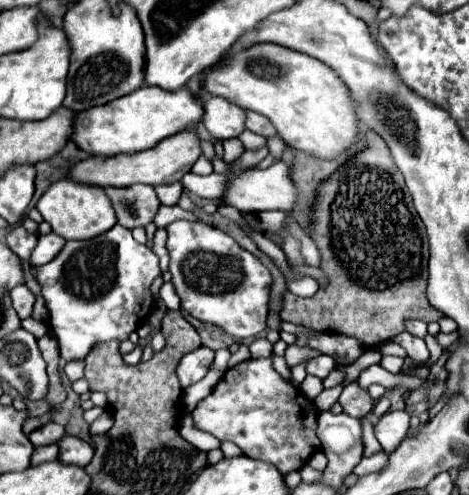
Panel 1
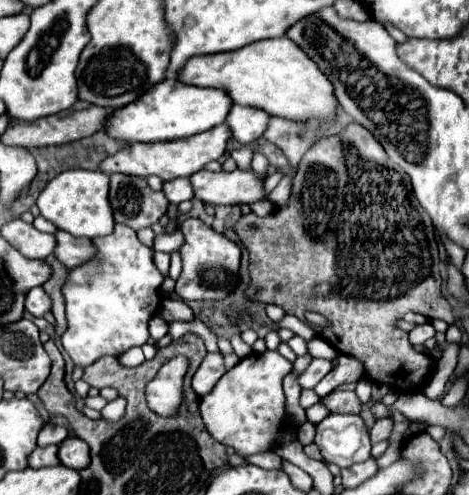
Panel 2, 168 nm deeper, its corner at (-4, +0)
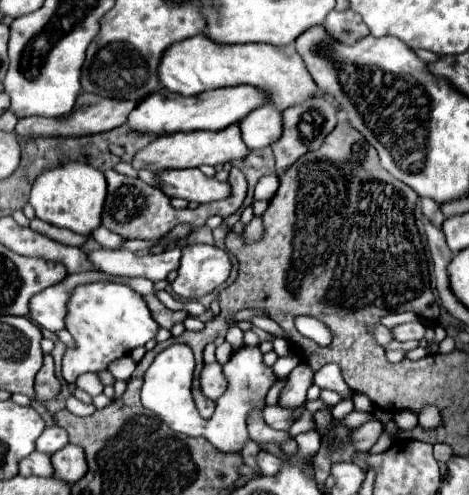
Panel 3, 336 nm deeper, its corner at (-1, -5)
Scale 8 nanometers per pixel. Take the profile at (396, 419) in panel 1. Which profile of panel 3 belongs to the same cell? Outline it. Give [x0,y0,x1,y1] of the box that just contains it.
[350,420,384,452]

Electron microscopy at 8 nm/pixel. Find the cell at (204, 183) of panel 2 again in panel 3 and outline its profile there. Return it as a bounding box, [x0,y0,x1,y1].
[156,168,230,204]

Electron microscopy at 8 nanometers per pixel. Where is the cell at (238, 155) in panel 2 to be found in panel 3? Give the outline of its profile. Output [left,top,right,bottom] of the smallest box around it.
[102,168,246,240]

